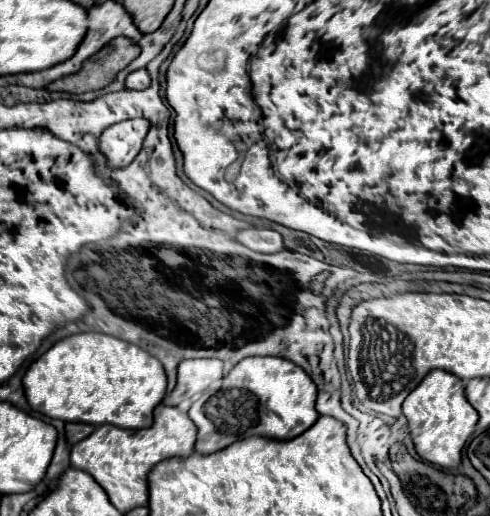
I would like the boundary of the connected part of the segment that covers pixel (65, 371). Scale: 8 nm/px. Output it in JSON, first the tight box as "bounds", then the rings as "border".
{"bounds":[23,333,167,429],"border":[[[77,333],[33,361],[23,387],[31,409],[51,419],[145,429],[153,425],[153,409],[167,395],[167,375],[159,359],[133,343],[105,333]]]}

